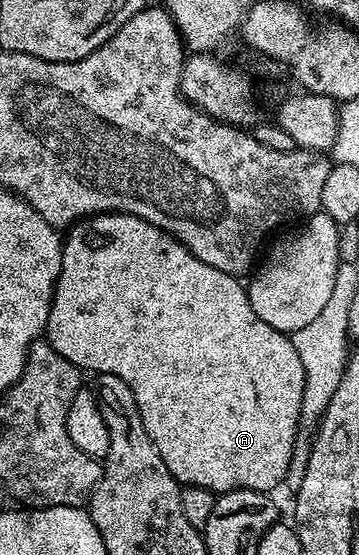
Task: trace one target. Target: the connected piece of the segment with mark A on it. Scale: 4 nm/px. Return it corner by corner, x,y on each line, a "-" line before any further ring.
99,213
93,216
92,223
98,226
98,231
90,231
86,235
87,224
79,221
69,228
68,238
62,244
62,268
54,285
54,300
50,302
44,332
45,342
50,343
52,349
60,353
60,357
72,361
72,365
79,369
94,371
93,373
98,375
115,375
128,385
128,389
132,389
132,397
136,397
144,429
148,429
152,445
156,445
160,457
164,457
164,465
168,465
172,477
178,480
179,484
208,489
215,493
273,492
273,487
277,483
281,484
288,473
288,461
292,461
294,442
302,418
304,365
300,365
300,353
296,353
293,338
287,332
272,329
272,325
256,317
247,288
243,284
241,287
238,284
241,282
235,276
220,269
212,269
212,265
204,265
204,261
200,261
200,257
191,253
179,239
172,238
168,232
160,230
156,225
144,221
138,215
117,213

